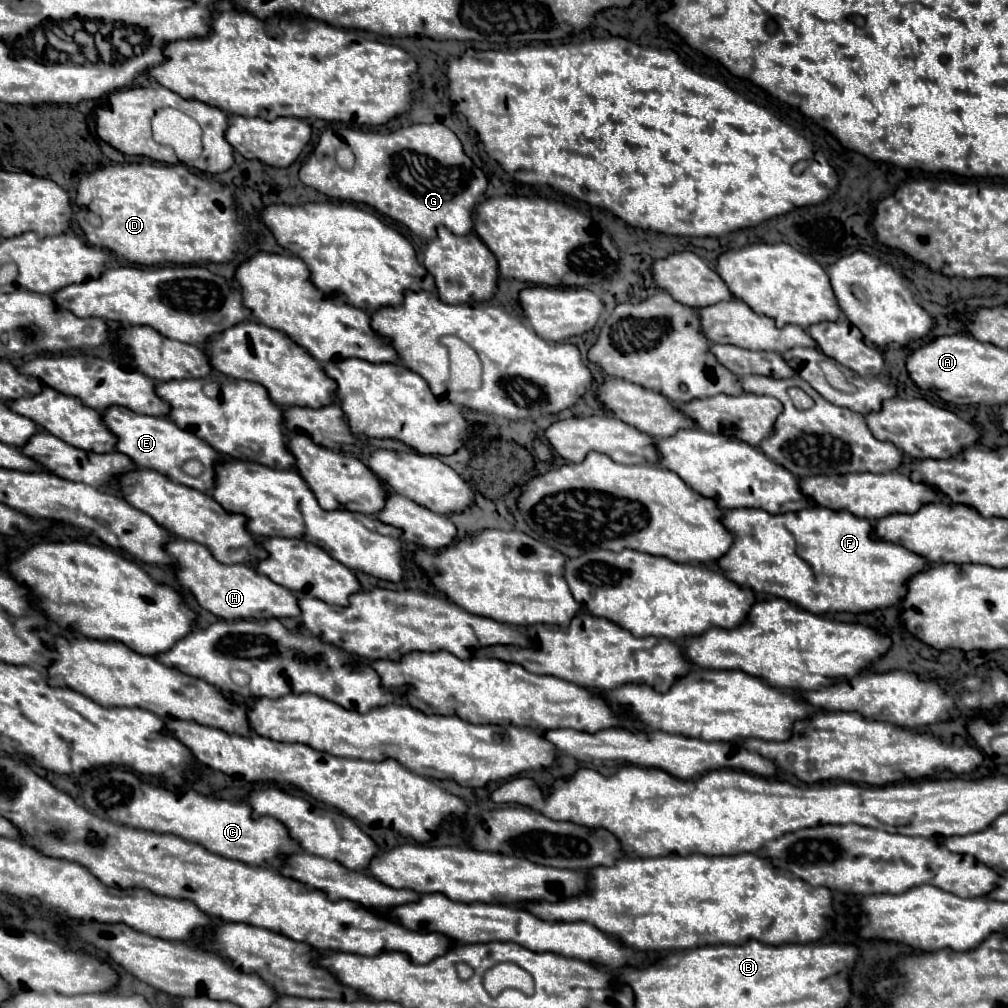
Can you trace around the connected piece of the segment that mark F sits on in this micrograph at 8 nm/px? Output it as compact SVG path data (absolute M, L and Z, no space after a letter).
M810 507L802 511L788 511L780 515L770 515L762 509L732 509L722 515L724 527L732 533L734 543L730 555L726 553L716 561L716 565L740 587L748 587L754 593L774 595L814 613L862 613L880 607L896 605L906 595L906 579L926 565L926 559L910 553L908 549L870 539L870 521L858 519L846 511L832 511L826 507Z

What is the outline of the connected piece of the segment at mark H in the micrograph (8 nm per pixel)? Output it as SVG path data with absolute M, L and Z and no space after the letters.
M170 539L164 543L164 551L172 555L178 565L174 567L178 583L186 587L198 605L216 617L222 619L280 619L280 617L298 617L298 601L292 591L286 587L270 581L264 575L258 575L254 567L246 563L236 563L236 565L222 565L218 563L210 551L194 541L184 541L184 539Z

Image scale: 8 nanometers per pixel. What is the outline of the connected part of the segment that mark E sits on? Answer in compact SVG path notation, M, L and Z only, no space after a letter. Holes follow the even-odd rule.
M112 405L104 411L102 415L102 423L110 429L110 433L118 439L116 441L116 451L126 455L128 459L132 459L138 467L142 469L152 469L162 473L164 477L178 481L186 487L198 489L202 493L210 491L214 485L214 461L220 457L208 443L204 443L202 439L198 439L196 435L192 435L190 431L184 431L180 427L176 427L170 419L166 417L150 417L150 415L138 415L126 407L118 407ZM190 459L198 459L204 465L202 475L192 477L188 473L184 473L184 463Z

